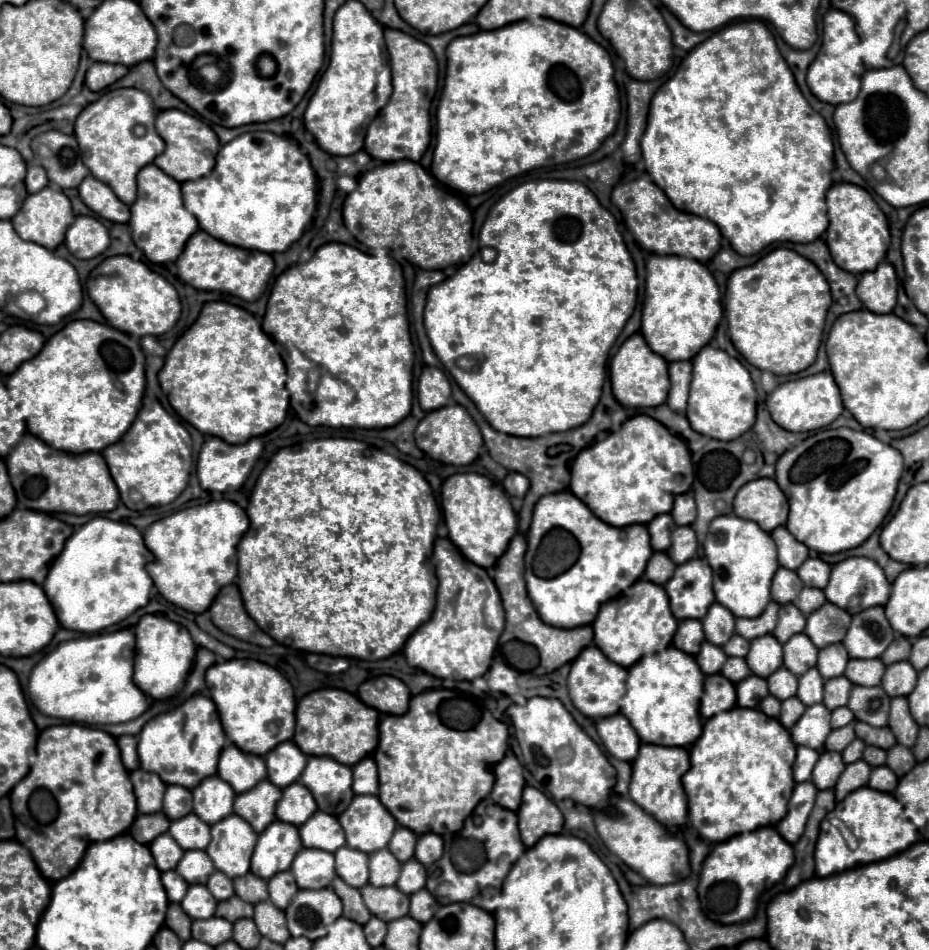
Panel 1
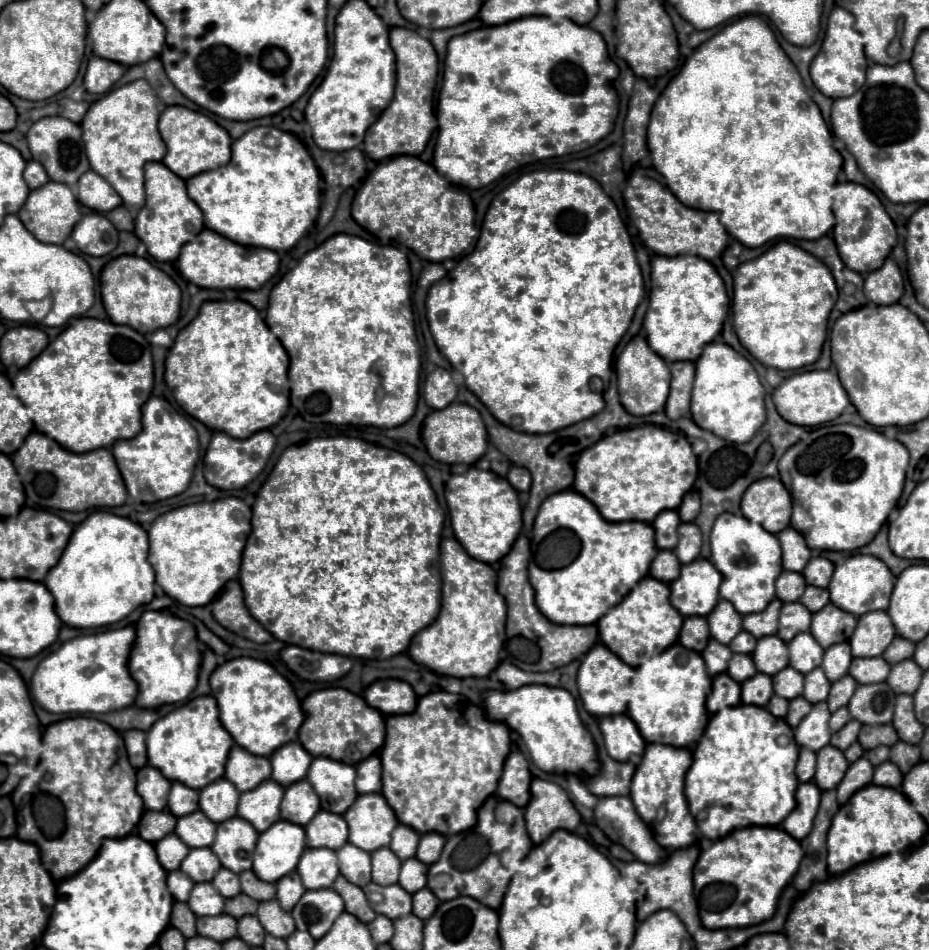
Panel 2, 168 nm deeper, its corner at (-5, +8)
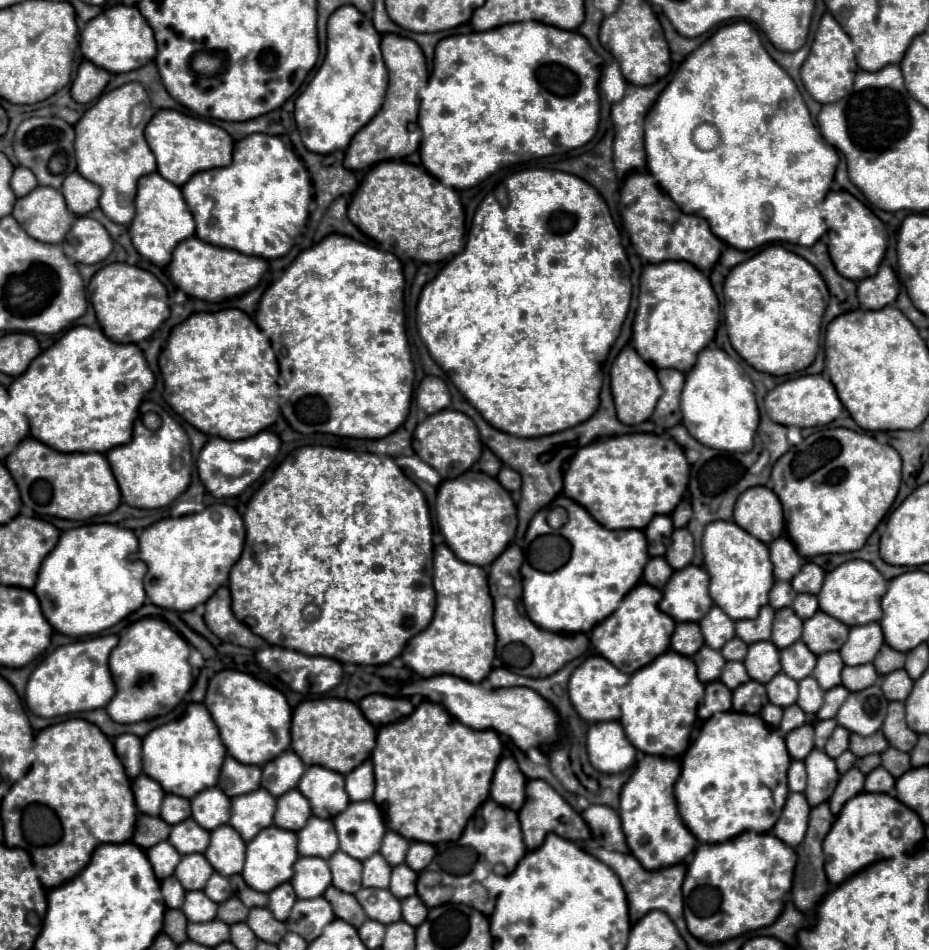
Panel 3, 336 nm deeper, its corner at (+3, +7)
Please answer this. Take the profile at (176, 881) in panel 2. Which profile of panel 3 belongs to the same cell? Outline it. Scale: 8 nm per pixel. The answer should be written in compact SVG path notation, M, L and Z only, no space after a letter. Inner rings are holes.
M167 877L167 881L161 881L161 889L163 889L165 905L169 909L179 909L183 905L185 889L183 889L183 885L179 885L179 881L175 877Z

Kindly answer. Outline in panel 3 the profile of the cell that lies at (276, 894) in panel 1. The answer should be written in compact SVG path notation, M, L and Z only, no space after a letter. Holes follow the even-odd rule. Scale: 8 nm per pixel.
M283 883L279 887L275 887L271 893L269 893L269 905L267 909L271 909L273 917L279 919L279 921L287 921L289 917L289 911L291 911L291 905L297 901L297 895L291 887L291 883Z

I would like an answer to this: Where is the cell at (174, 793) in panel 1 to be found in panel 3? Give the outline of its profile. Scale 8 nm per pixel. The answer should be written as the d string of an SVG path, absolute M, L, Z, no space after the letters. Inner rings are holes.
M169 793L169 795L163 799L163 805L161 805L161 817L163 817L163 821L167 821L169 825L177 825L179 821L185 821L187 817L191 817L189 799Z

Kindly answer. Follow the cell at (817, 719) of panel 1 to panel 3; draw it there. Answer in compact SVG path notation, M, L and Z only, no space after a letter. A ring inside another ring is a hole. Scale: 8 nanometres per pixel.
M805 723L799 729L791 731L789 735L785 735L785 743L787 743L787 751L793 759L797 761L805 761L807 753L811 753L813 745L813 725Z

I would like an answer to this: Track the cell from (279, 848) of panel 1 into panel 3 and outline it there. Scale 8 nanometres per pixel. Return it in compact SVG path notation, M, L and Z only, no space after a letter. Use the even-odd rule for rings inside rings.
M271 825L247 843L247 861L241 875L247 881L247 885L251 885L251 889L269 893L271 889L275 889L275 885L281 885L283 881L289 881L293 877L293 865L297 859L299 859L297 835L287 829L279 829Z

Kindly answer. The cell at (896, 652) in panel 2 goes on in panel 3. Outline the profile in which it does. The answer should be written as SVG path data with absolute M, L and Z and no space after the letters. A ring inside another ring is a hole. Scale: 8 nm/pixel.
M883 645L883 649L877 653L875 661L873 661L877 673L883 677L895 669L903 669L905 665L905 653L899 653L895 649L891 649L889 645Z

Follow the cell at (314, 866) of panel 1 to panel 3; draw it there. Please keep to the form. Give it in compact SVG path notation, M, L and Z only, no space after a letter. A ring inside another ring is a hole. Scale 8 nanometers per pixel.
M299 857L291 885L299 899L321 897L331 885L331 871L327 861L321 857Z

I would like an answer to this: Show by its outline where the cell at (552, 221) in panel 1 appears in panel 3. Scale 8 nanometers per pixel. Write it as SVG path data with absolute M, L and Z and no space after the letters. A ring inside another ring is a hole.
M525 169L511 175L505 181L505 187L509 203L501 205L495 195L487 195L473 217L465 249L455 255L445 265L445 269L423 287L417 303L417 329L435 363L449 375L451 383L483 415L489 425L495 425L495 429L511 433L515 437L543 437L587 421L599 407L599 391L603 381L601 365L607 359L611 345L619 337L631 303L631 267L621 247L621 237L611 219L607 203L587 181L553 169Z

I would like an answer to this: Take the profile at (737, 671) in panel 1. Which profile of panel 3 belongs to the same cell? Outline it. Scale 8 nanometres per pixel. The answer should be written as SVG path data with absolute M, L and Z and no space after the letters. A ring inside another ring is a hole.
M729 661L721 673L721 681L729 687L729 689L735 689L743 683L747 683L751 677L747 675L747 669L741 661Z

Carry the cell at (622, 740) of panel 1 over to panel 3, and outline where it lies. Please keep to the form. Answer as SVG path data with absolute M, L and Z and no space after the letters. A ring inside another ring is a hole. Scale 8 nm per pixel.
M605 721L593 723L587 733L589 763L605 775L623 773L635 763L635 747L623 733L621 723Z

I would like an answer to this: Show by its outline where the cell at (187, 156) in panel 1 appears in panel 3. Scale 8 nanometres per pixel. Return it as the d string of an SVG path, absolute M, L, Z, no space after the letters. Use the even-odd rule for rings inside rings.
M173 109L157 111L145 127L145 137L149 137L149 147L157 159L157 173L179 187L183 187L195 173L231 165L235 141L225 129L199 117L183 115Z

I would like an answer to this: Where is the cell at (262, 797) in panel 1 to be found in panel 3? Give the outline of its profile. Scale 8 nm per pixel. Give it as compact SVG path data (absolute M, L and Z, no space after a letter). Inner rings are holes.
M257 789L247 795L231 799L231 819L229 825L245 839L251 841L261 829L273 823L277 799L267 793L267 789Z

